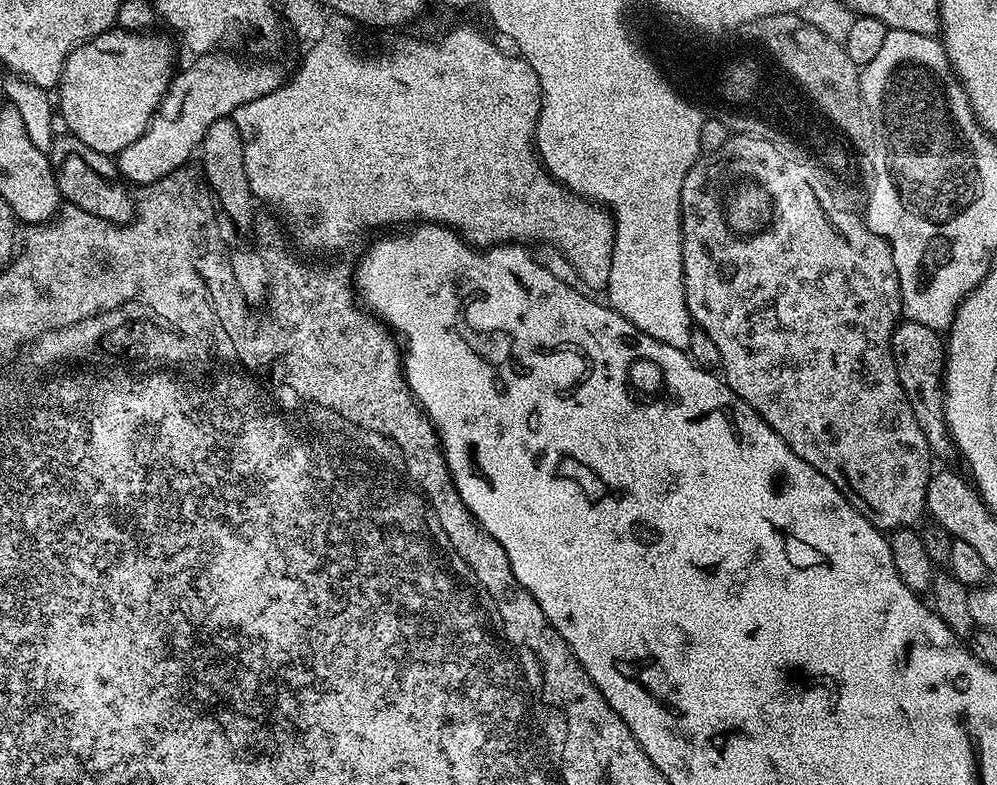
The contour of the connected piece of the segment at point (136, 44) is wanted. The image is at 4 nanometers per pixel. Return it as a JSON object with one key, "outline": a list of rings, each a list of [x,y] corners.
{"outline":[[[109,30],[98,34],[94,39],[78,45],[68,55],[60,75],[58,93],[58,116],[71,135],[78,137],[86,146],[102,154],[115,157],[130,142],[138,142],[148,129],[152,115],[158,110],[166,90],[172,85],[174,67],[172,68],[172,44],[164,36],[152,36],[148,32],[126,32]]]}

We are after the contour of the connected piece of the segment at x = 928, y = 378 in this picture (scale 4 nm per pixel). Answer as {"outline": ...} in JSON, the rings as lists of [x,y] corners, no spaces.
{"outline":[[[907,318],[897,324],[892,335],[894,370],[898,370],[898,382],[902,382],[902,390],[912,403],[914,418],[918,418],[918,426],[922,426],[922,434],[926,434],[928,449],[937,461],[954,456],[952,435],[948,433],[948,423],[944,417],[945,355],[946,340],[941,333],[930,330],[930,326],[922,326],[922,322]]]}

